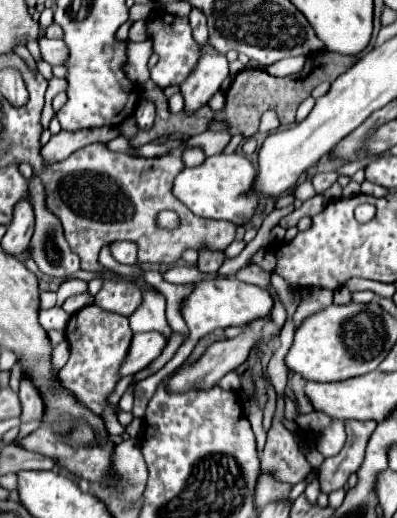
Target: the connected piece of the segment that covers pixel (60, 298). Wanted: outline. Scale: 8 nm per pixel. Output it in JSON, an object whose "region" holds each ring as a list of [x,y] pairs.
{"region":[[[78,278],[70,279],[64,281],[58,291],[57,294],[57,307],[61,307],[63,302],[67,299],[67,295],[69,293],[79,294],[88,292],[88,284]]]}

